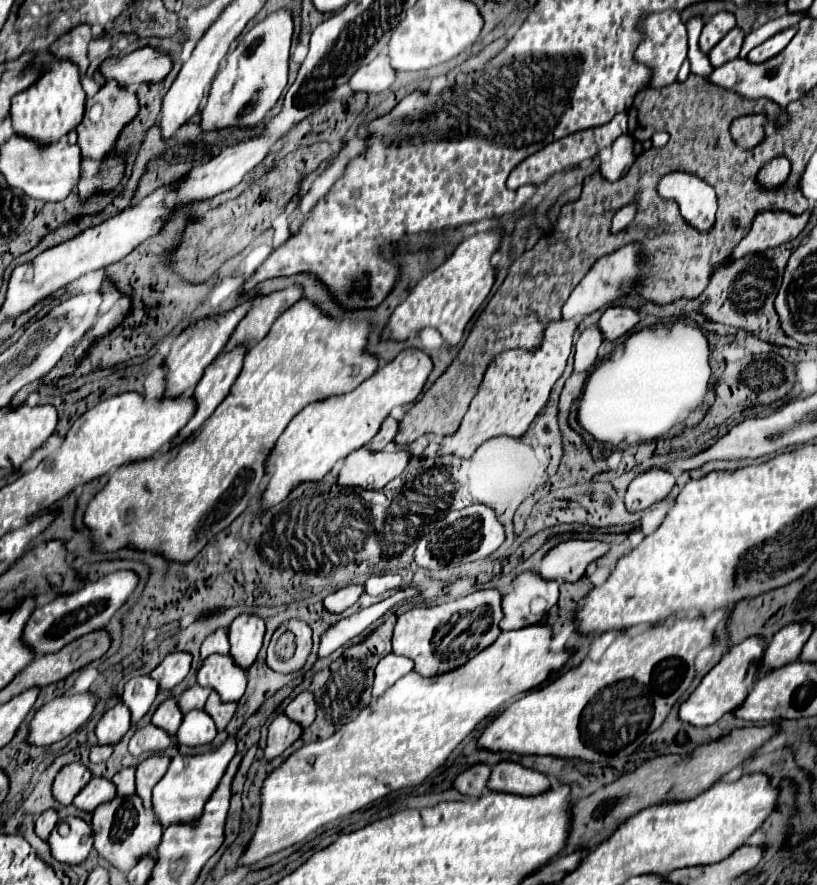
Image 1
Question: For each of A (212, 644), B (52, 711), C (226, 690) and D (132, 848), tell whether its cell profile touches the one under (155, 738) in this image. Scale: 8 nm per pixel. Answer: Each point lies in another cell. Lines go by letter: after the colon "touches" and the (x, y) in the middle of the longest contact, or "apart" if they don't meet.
A: apart
B: apart
C: apart
D: apart

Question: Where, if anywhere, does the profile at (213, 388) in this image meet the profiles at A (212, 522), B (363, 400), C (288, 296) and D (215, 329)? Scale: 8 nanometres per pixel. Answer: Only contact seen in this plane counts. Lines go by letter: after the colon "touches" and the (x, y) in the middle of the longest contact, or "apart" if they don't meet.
A: touches (218, 404)
B: apart
C: touches (237, 345)
D: touches (204, 371)

